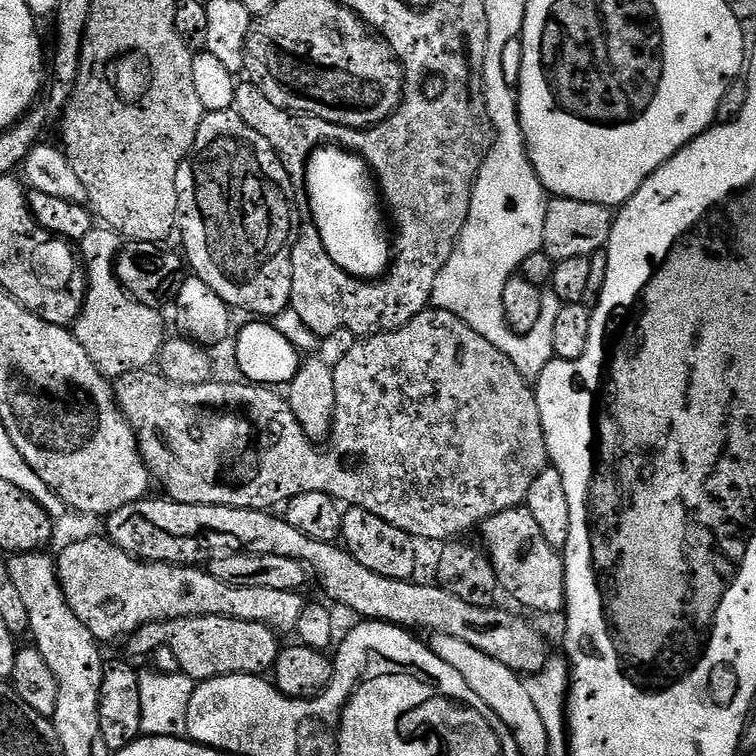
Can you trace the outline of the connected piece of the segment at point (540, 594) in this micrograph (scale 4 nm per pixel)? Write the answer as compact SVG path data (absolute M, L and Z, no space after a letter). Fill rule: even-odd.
M527 506L494 514L484 521L483 532L483 547L488 559L492 561L492 570L503 591L505 588L522 607L529 608L532 612L565 611L563 555L554 545L546 542L542 526L534 522L534 516Z

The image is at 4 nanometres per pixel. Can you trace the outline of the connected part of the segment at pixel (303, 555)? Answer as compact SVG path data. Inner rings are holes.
M169 498L152 499L140 500L140 512L160 528L174 534L197 532L200 536L214 532L218 536L229 536L251 555L278 554L278 558L294 559L308 569L314 580L320 583L321 590L334 603L357 612L365 621L396 624L409 630L425 628L428 634L460 638L462 642L470 642L474 650L490 654L490 658L502 662L502 666L517 674L535 673L538 668L536 660L544 656L543 638L522 617L503 612L500 606L470 606L470 602L450 594L447 588L435 583L416 584L407 580L382 578L382 574L366 570L366 566L362 566L362 562L358 562L358 558L350 555L347 548L339 543L327 544L306 538L306 534L302 534L302 530L294 530L294 526L290 526L283 515L272 516L276 514L271 511L235 509L234 506L182 505Z

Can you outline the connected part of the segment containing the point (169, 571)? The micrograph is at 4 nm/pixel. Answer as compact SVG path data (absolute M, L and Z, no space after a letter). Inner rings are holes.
M100 536L80 540L58 556L60 589L76 617L94 633L97 641L116 640L131 632L139 633L147 625L187 616L233 616L265 624L277 634L296 631L306 605L299 591L236 588L214 578L211 571L199 572L201 569L196 566L149 564Z

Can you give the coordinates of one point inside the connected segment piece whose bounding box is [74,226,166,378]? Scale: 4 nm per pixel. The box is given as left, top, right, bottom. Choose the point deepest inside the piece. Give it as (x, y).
(121, 334)

